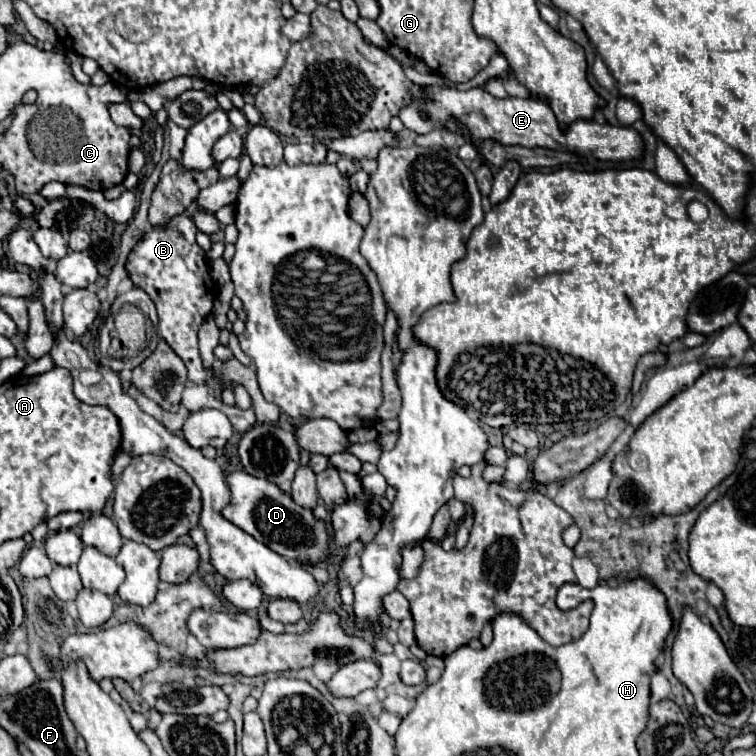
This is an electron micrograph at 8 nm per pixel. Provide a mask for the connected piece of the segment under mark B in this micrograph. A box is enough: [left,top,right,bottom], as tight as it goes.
[126,214,216,386]

